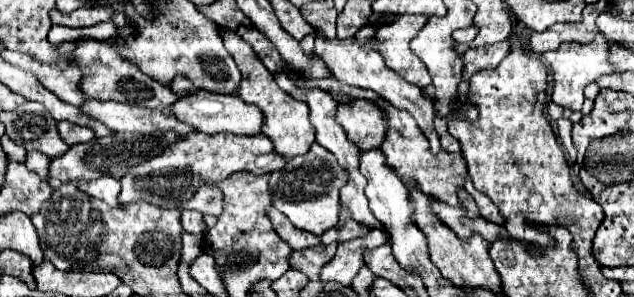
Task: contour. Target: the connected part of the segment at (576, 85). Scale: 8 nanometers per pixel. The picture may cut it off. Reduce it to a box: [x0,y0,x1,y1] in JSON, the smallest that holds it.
[543,34,617,112]

